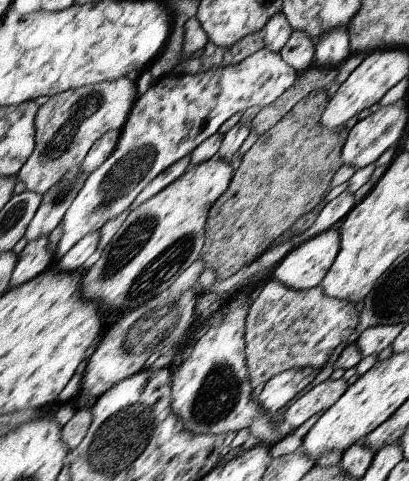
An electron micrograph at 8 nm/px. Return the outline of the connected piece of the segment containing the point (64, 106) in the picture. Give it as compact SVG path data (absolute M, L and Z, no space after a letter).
M127 76L99 84L85 85L53 95L41 105L35 117L36 141L34 151L17 173L17 182L22 181L26 190L39 193L42 197L61 177L72 168L80 166L90 148L102 135L110 130L120 130L125 124L134 102L137 100L136 83Z

